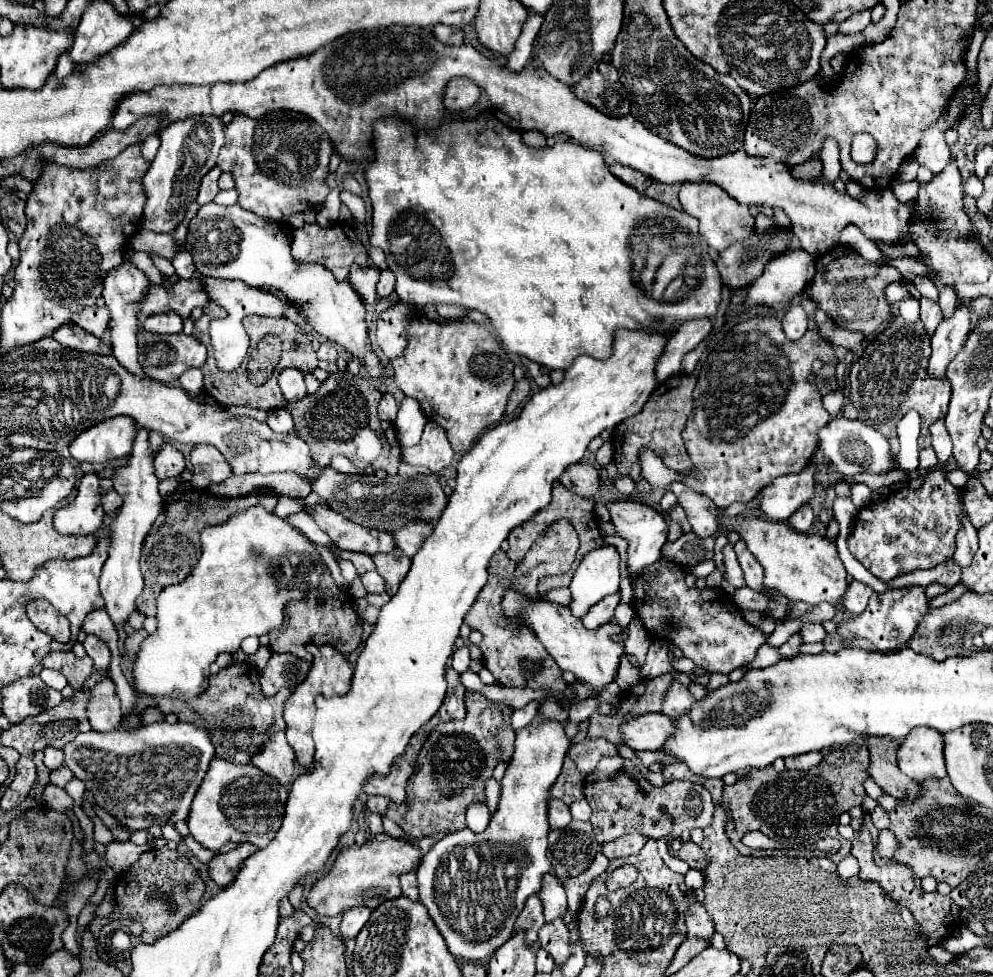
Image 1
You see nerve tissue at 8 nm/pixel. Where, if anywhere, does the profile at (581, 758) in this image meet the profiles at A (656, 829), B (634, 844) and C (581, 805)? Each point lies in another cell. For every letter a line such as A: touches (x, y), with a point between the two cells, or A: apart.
A: touches (599, 761)
B: apart
C: apart

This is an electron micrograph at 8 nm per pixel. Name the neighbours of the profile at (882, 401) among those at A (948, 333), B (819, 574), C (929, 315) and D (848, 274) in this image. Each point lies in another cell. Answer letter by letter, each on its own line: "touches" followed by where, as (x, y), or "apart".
A: touches (928, 363)
B: apart
C: touches (925, 327)
D: touches (882, 327)

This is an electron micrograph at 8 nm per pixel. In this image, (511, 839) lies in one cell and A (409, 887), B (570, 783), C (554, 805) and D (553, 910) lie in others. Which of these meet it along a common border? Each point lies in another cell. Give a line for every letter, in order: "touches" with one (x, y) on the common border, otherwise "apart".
A: touches (416, 885)
B: touches (557, 777)
C: touches (547, 814)
D: touches (541, 882)

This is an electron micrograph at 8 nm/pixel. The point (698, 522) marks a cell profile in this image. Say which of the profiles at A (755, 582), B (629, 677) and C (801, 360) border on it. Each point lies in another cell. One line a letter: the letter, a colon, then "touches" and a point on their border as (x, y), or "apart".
A: apart
B: apart
C: touches (698, 492)

